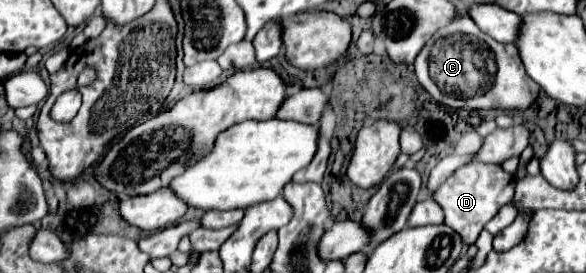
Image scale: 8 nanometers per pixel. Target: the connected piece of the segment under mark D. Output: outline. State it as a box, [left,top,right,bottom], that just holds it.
[434,163,516,245]

